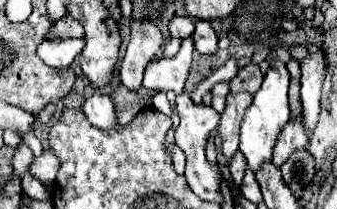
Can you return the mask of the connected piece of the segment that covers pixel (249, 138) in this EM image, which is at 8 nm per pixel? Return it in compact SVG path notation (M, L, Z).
M273 62L273 66L265 74L265 80L263 80L259 92L253 96L253 102L247 108L243 124L241 124L241 148L239 150L247 156L249 168L253 172L263 168L265 162L273 160L273 148L279 140L283 126L289 122L287 90L289 90L289 72L283 62Z

